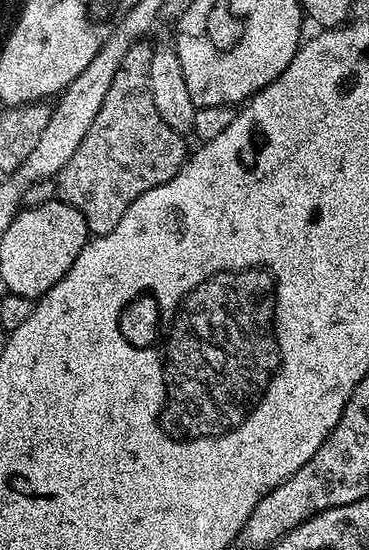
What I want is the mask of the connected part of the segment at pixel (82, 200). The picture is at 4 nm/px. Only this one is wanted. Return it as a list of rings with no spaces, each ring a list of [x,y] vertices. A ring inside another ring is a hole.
[[[146,41],[134,43],[124,53],[124,61],[120,61],[120,69],[116,69],[116,77],[112,77],[112,85],[104,93],[96,121],[80,141],[80,149],[72,153],[72,161],[56,176],[61,202],[72,205],[84,217],[91,236],[112,233],[136,197],[164,185],[164,181],[172,181],[188,158],[182,140],[185,138],[160,117],[160,109],[152,101],[148,69],[154,53],[155,48]]]

